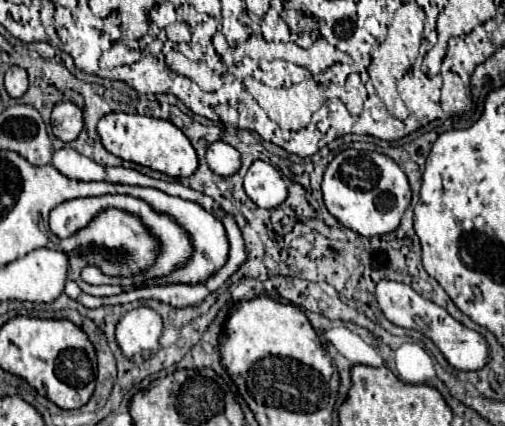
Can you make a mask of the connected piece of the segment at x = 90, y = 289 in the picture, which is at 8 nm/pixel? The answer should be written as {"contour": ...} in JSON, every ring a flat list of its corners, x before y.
{"contour":[[73,278,73,282,77,282,77,286,79,286,83,292,91,294,91,296,113,296,113,294,121,294,121,292,123,292,121,286,89,286,89,284,85,284,81,278]]}

